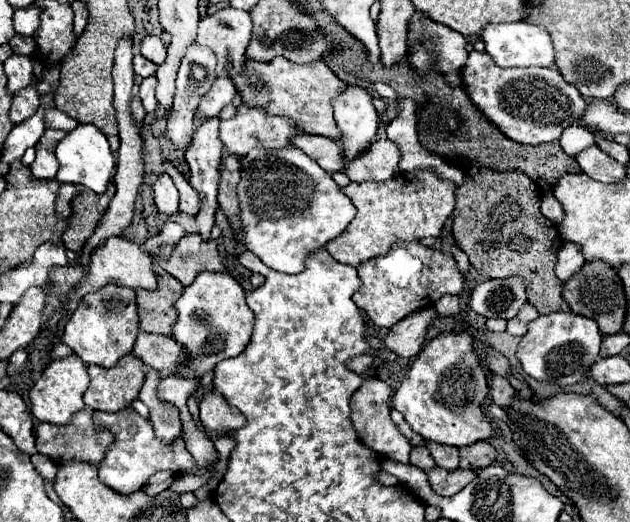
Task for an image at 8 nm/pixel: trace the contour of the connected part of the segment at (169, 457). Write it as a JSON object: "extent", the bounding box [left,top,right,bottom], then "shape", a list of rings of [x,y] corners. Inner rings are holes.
{"extent":[93,407,209,495],"shape":[[[125,407],[117,413],[103,413],[103,411],[95,411],[93,413],[93,421],[97,429],[107,429],[113,433],[115,441],[111,443],[109,451],[105,453],[103,461],[97,465],[99,467],[99,479],[115,489],[117,493],[123,495],[131,495],[135,491],[139,491],[145,481],[157,473],[157,471],[173,471],[173,473],[195,473],[195,475],[203,475],[209,467],[205,469],[197,469],[191,455],[185,449],[183,437],[179,437],[179,441],[175,441],[173,445],[163,445],[155,439],[153,435],[153,427],[149,419],[143,419],[141,415],[137,415],[131,407]]]}

